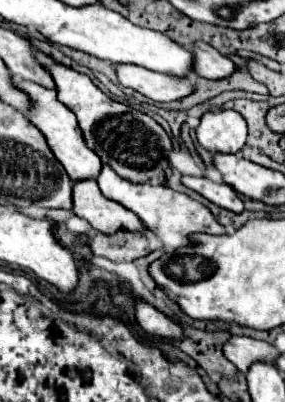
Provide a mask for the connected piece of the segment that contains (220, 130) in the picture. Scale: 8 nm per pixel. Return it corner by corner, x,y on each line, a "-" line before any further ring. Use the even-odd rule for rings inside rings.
208,111
196,127
198,143
210,153
238,153
246,143
246,121
236,111

